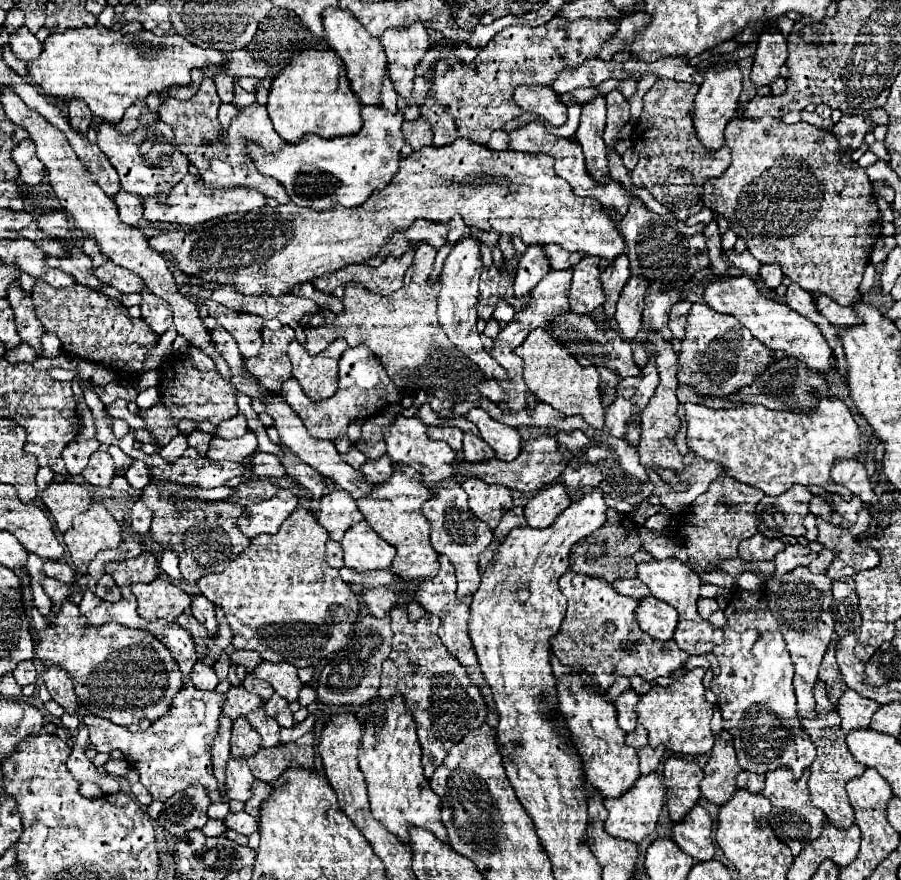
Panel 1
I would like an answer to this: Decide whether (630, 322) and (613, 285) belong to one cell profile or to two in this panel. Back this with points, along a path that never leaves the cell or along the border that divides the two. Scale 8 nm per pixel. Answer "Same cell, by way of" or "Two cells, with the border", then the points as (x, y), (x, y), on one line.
Two cells, with the border (611, 320), (614, 317), (616, 311), (616, 304), (619, 300), (620, 292), (623, 290), (625, 283), (627, 283), (629, 277), (632, 274)

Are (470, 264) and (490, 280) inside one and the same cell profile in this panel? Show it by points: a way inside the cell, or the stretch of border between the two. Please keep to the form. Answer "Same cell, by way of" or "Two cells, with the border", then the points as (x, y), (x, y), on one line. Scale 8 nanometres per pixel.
Two cells, with the border (480, 321), (478, 318), (476, 306), (478, 303), (479, 296), (480, 272), (482, 272), (484, 267)

